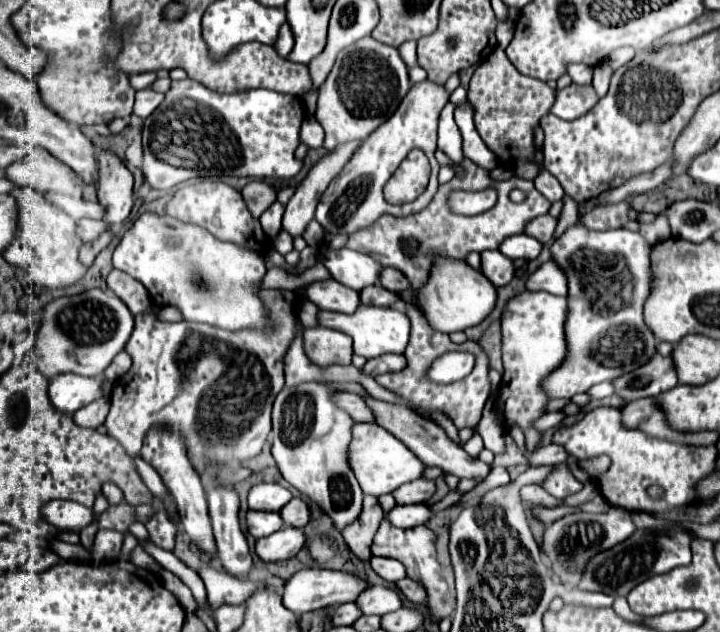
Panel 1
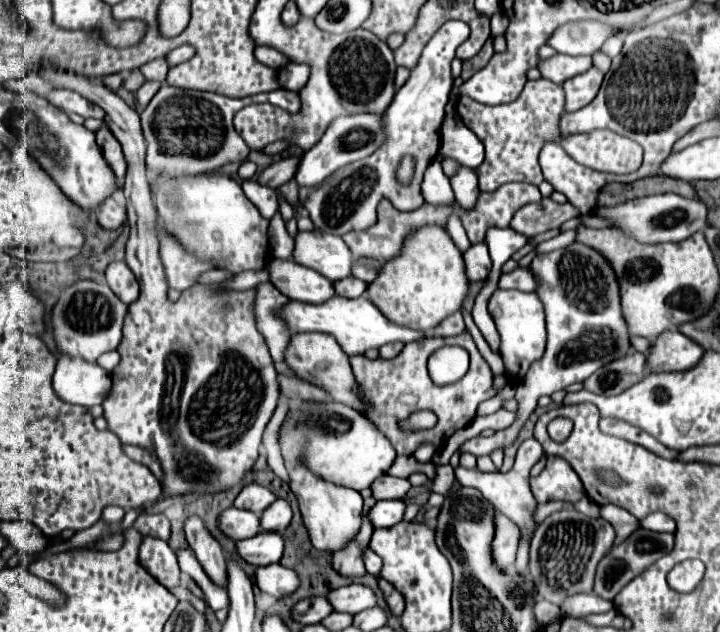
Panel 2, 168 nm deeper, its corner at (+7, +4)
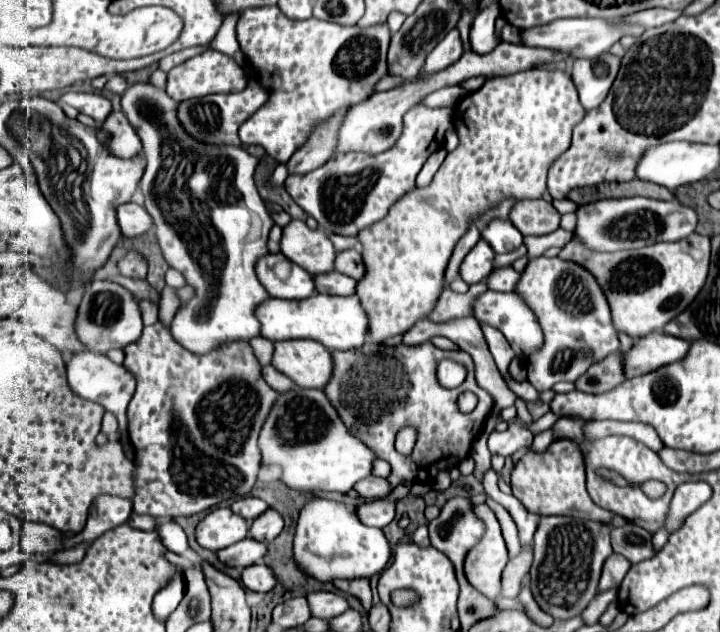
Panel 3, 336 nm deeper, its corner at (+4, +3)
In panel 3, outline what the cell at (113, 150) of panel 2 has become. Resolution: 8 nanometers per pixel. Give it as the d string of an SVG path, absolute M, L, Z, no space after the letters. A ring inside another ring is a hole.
M110 113L108 119L102 123L102 131L110 133L110 139L106 141L112 155L120 159L132 159L142 153L140 137L124 117L124 113Z

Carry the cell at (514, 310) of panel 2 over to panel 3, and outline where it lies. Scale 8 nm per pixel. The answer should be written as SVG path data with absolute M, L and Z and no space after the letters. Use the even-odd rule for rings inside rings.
M498 291L482 293L474 303L474 317L482 323L490 323L492 327L500 329L518 359L530 357L544 345L544 337L542 337L538 319L536 315L532 315L532 309L524 303L524 299L518 293L498 293Z

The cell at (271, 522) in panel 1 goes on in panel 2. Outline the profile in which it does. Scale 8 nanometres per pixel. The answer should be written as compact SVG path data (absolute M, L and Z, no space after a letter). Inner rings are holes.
M231 506L219 514L217 526L227 538L243 540L259 534L259 516L249 510L239 510Z

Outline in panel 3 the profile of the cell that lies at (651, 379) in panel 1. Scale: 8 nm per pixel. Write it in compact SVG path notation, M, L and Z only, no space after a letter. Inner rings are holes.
M616 351L616 353L608 355L604 361L592 365L580 377L580 381L576 381L576 389L598 395L598 393L608 393L608 391L616 389L624 381L626 381L626 377L624 377L622 353Z

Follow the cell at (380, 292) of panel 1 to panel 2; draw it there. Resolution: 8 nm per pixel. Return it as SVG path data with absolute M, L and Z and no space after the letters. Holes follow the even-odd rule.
M349 276L347 280L337 280L337 282L333 282L333 288L335 288L335 294L337 294L337 296L359 298L359 296L367 290L367 282Z

